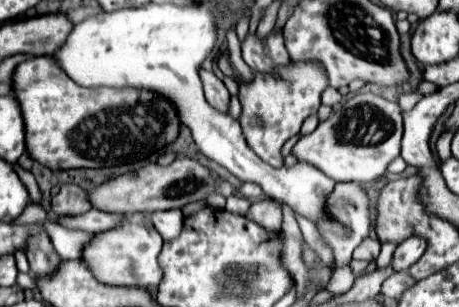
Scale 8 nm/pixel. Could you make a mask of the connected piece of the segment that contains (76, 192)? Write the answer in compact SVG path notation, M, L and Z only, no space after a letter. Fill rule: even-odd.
M63 185L61 191L51 199L51 211L57 217L83 215L85 211L91 211L91 207L93 205L89 203L89 197L77 185Z

